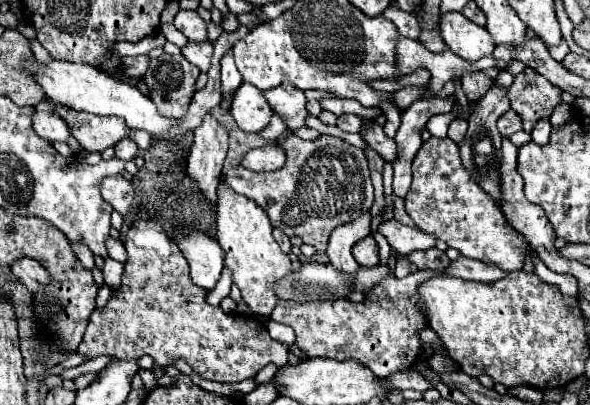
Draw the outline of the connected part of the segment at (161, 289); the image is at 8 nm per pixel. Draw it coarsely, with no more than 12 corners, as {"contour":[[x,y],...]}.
{"contour":[[156,221],[126,235],[122,285],[78,353],[184,359],[240,383],[288,345],[206,303]]}

